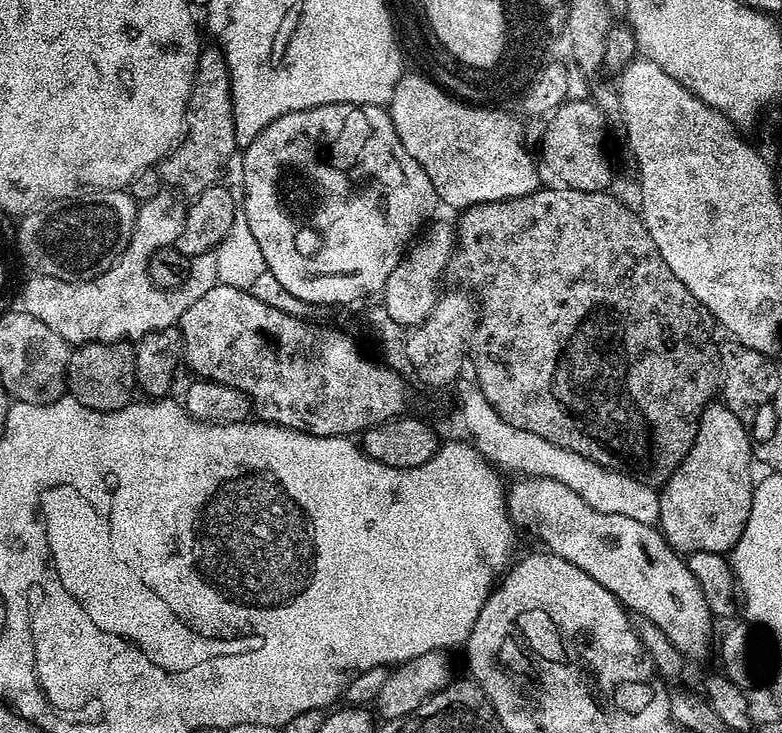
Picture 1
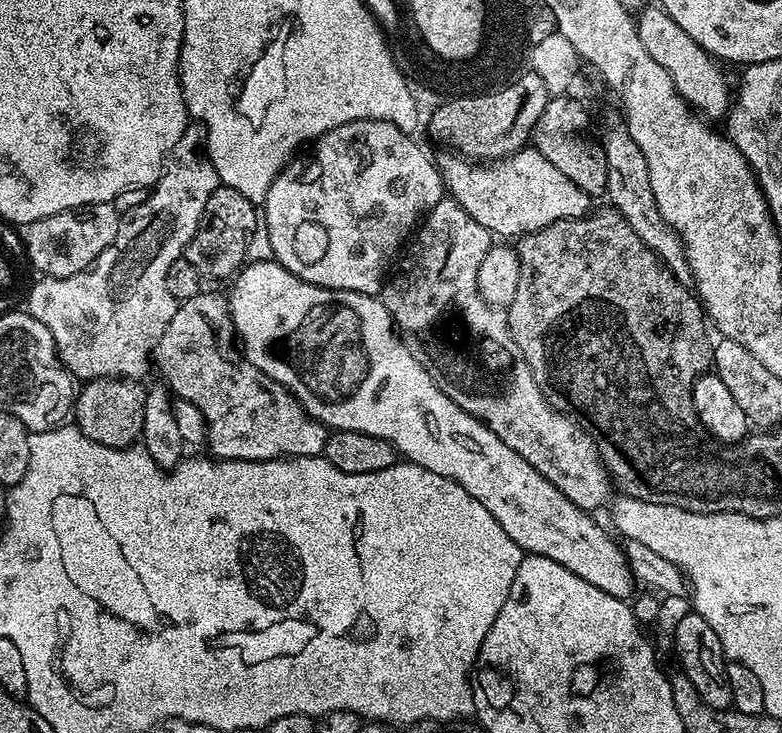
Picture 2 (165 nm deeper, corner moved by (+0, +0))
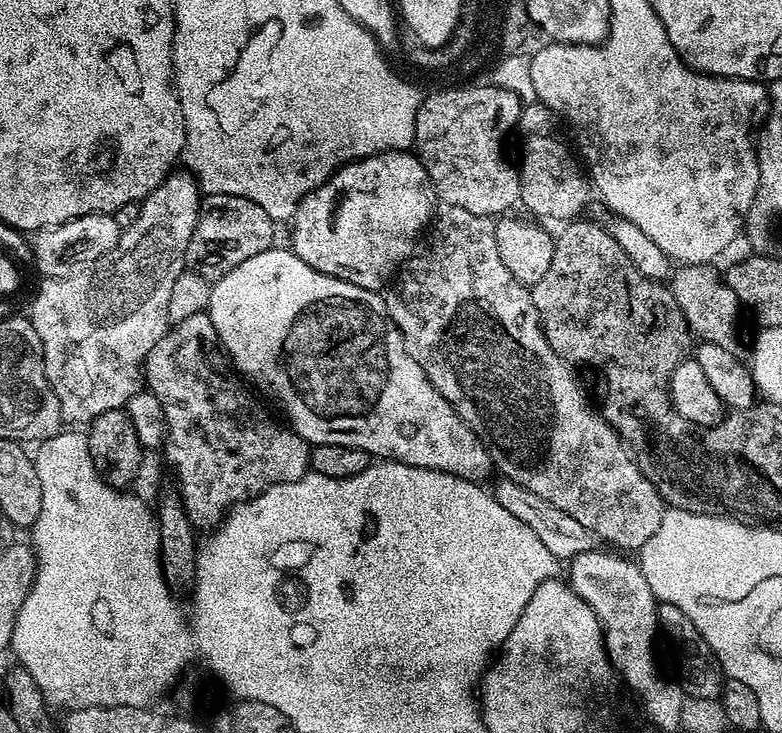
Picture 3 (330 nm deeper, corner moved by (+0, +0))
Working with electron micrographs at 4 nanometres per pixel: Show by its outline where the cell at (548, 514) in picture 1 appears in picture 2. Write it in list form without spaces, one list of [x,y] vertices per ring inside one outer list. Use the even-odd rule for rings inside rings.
[[[272,258],[249,263],[241,268],[234,283],[236,285],[232,288],[232,296],[230,295],[232,328],[240,335],[240,340],[244,343],[243,355],[254,366],[258,366],[258,370],[262,370],[262,374],[274,378],[274,382],[278,382],[286,389],[304,407],[306,414],[313,416],[319,424],[323,424],[329,430],[338,432],[350,430],[358,434],[374,434],[374,438],[382,438],[394,445],[397,453],[407,463],[417,464],[426,470],[431,470],[433,474],[442,474],[442,478],[450,478],[454,482],[458,482],[458,486],[462,486],[462,490],[466,490],[466,494],[470,494],[470,498],[478,498],[478,502],[482,502],[482,506],[486,506],[486,510],[490,510],[490,514],[494,514],[498,526],[502,526],[502,530],[506,530],[506,534],[519,546],[521,553],[550,558],[550,562],[558,562],[558,566],[566,566],[566,570],[578,574],[578,578],[590,582],[590,586],[598,586],[598,590],[606,590],[606,594],[619,600],[628,600],[633,595],[634,577],[627,558],[624,556],[623,547],[619,543],[616,545],[604,533],[603,526],[596,524],[595,518],[592,517],[595,515],[591,511],[574,506],[574,502],[570,502],[570,498],[566,498],[566,494],[562,494],[562,490],[558,490],[558,486],[554,486],[554,482],[546,482],[546,478],[542,478],[542,474],[538,474],[538,470],[534,470],[534,466],[530,466],[530,462],[526,462],[526,458],[522,458],[522,454],[510,450],[510,446],[506,446],[506,442],[502,442],[502,438],[498,438],[498,434],[494,434],[494,430],[490,430],[478,418],[466,414],[466,410],[462,410],[462,406],[458,406],[449,396],[442,394],[442,390],[434,382],[434,378],[430,378],[430,374],[420,365],[418,358],[414,358],[414,354],[410,354],[410,350],[400,338],[400,333],[396,331],[396,325],[392,323],[392,315],[389,314],[379,298],[367,296],[361,292],[314,286],[310,282],[290,274],[290,270],[286,270]]]

